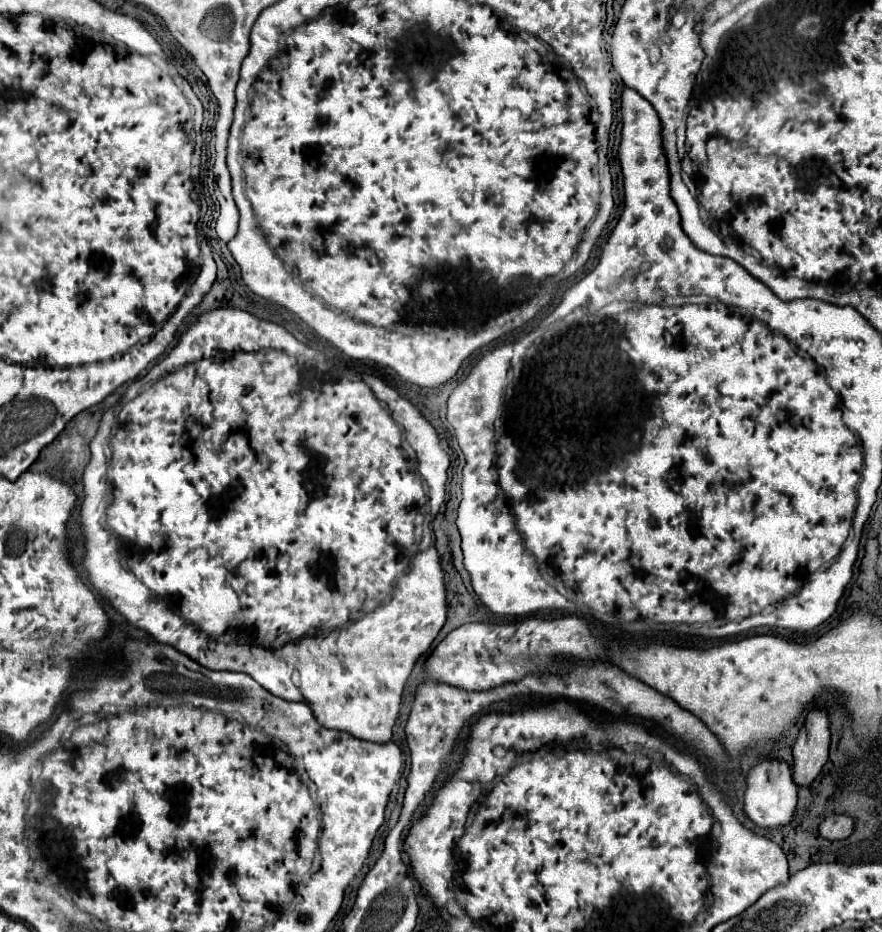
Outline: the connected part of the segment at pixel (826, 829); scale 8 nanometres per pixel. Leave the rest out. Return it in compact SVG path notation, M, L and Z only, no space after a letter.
M833 814L823 820L819 832L827 840L845 840L851 836L851 818L843 814Z

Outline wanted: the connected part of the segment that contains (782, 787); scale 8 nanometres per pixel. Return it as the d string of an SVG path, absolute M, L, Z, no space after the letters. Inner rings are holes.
M761 760L755 764L747 776L745 792L745 812L761 828L781 828L793 820L797 806L797 786L791 780L791 770L781 760Z

